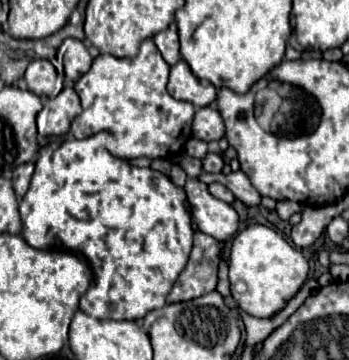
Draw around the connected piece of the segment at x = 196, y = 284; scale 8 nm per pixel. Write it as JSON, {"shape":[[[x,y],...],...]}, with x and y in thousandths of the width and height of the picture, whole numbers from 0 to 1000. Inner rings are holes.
{"shape":[[[556,644],[556,689],[533,744],[516,756],[499,800],[476,822],[481,839],[533,839],[619,806],[625,739],[642,672],[585,644]]]}

